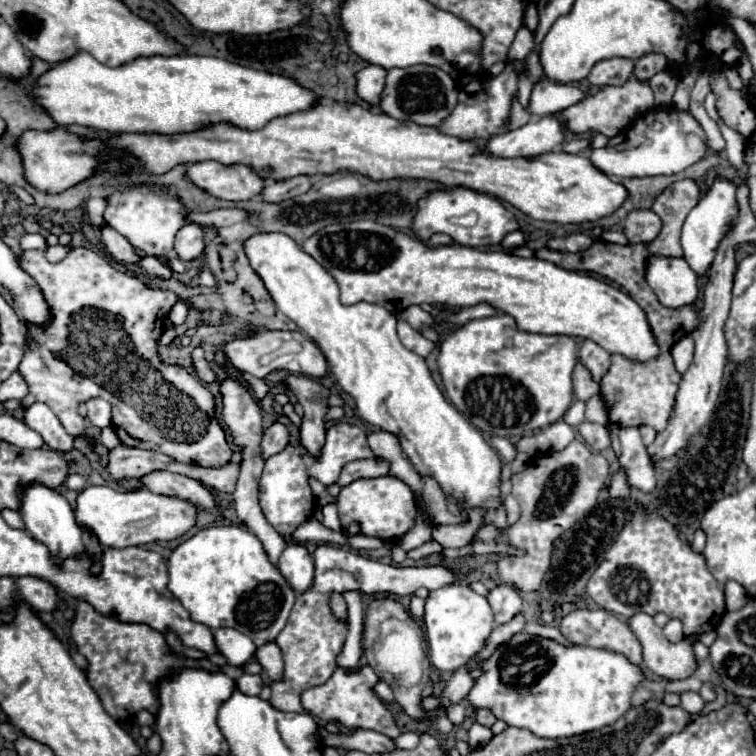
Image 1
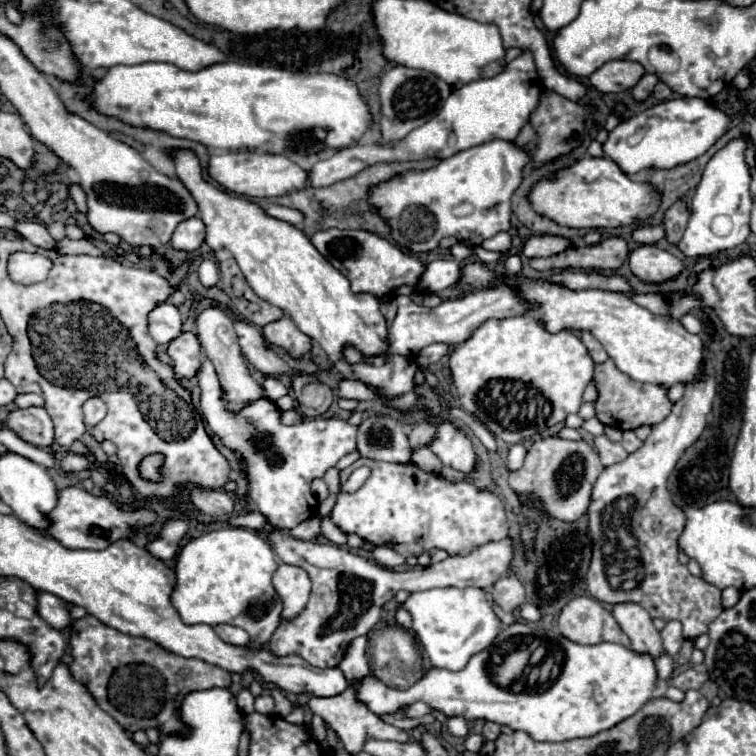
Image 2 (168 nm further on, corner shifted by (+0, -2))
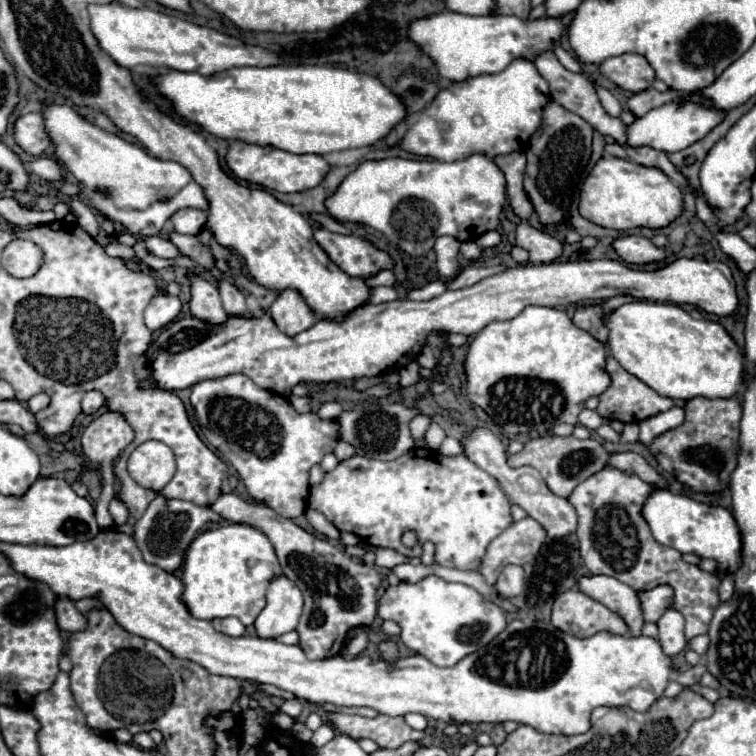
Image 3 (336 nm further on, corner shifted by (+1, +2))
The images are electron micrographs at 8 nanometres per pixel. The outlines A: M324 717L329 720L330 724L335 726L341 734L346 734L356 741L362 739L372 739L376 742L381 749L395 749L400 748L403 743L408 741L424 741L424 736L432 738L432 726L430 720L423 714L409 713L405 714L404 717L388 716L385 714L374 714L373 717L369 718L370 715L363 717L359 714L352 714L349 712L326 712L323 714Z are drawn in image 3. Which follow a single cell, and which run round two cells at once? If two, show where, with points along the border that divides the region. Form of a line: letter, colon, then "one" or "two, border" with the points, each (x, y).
A: two, border (403, 717), (414, 729), (423, 730), (430, 726)

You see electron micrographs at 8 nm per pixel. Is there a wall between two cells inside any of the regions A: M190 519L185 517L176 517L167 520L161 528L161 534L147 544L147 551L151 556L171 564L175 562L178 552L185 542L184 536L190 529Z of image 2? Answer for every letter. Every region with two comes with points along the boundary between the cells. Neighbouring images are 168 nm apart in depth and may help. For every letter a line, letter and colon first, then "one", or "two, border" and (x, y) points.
A: one

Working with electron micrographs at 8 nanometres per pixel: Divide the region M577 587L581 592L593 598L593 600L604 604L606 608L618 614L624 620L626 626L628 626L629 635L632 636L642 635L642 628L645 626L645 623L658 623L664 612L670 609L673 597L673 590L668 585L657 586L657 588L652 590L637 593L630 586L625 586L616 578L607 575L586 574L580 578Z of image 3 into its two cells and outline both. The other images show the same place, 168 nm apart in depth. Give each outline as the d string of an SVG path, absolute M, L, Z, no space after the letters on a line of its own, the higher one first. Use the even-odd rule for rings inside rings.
M586 574L580 578L578 589L593 600L618 614L629 629L629 635L642 635L645 626L640 597L630 586L607 575Z
M668 585L638 593L645 623L658 623L666 610L670 609L673 590Z

